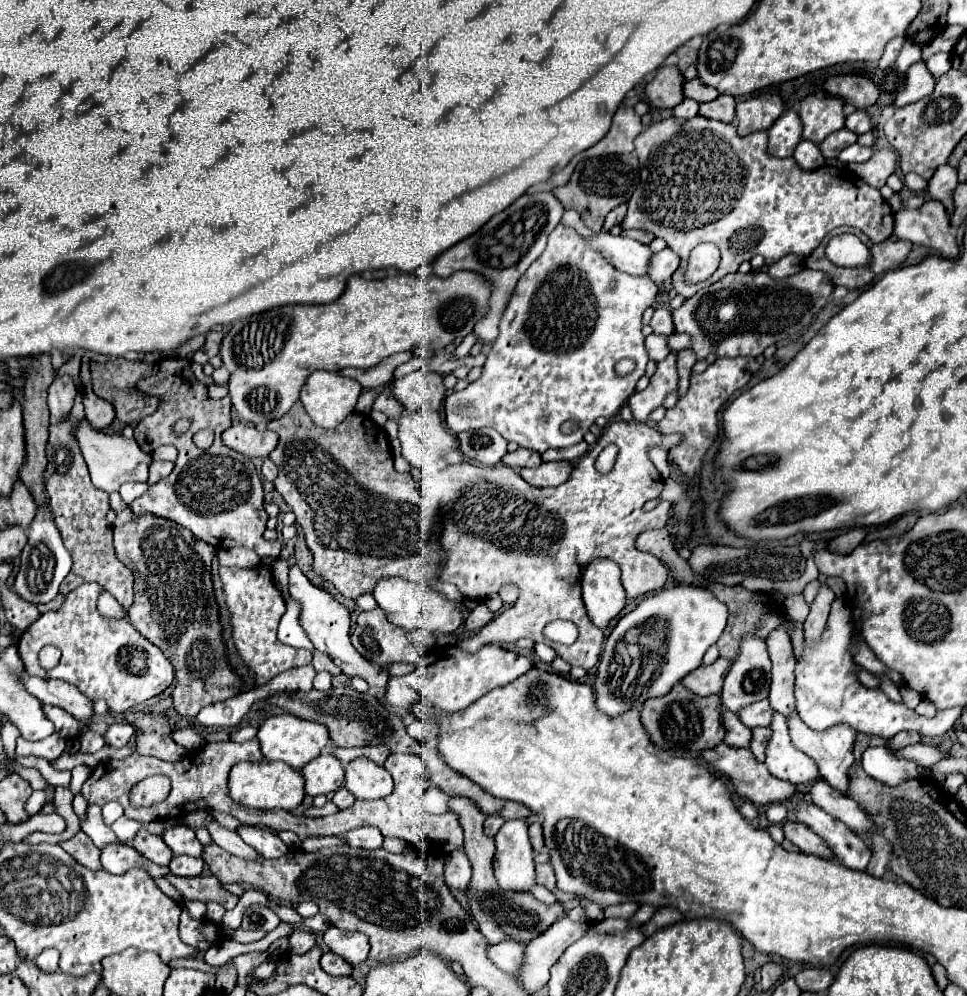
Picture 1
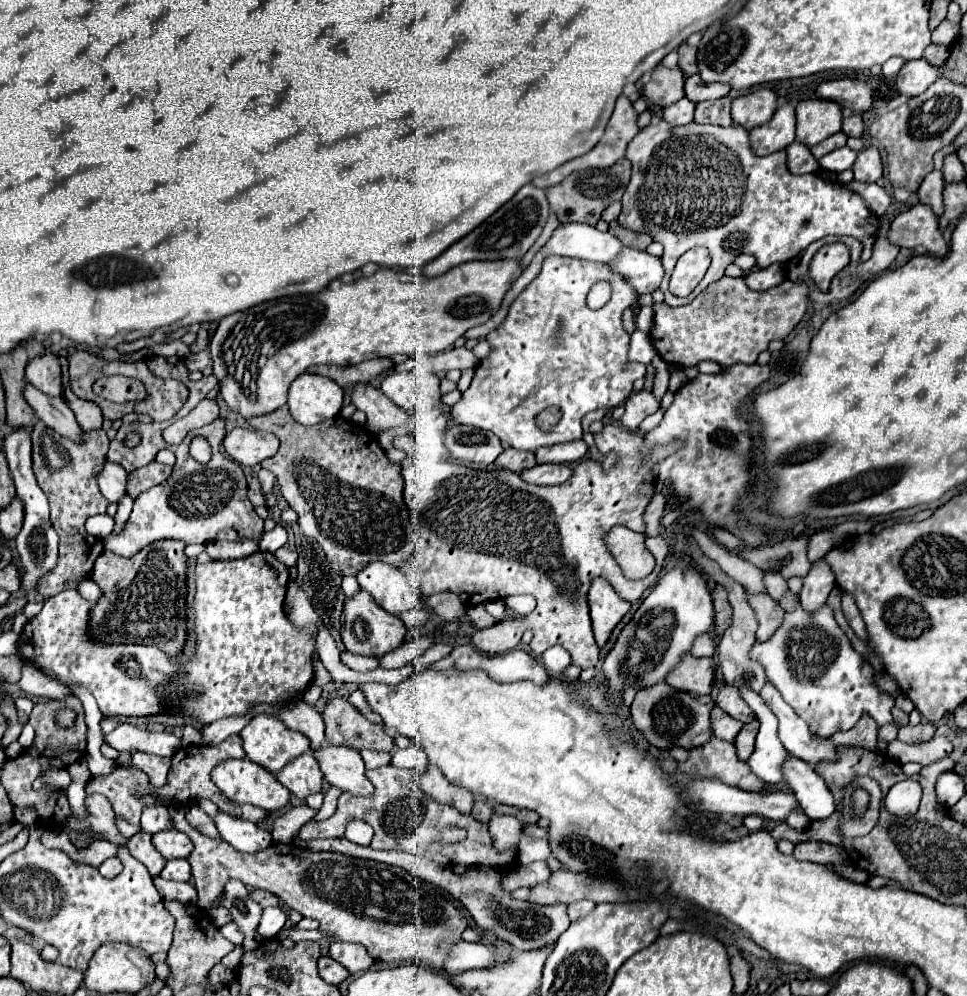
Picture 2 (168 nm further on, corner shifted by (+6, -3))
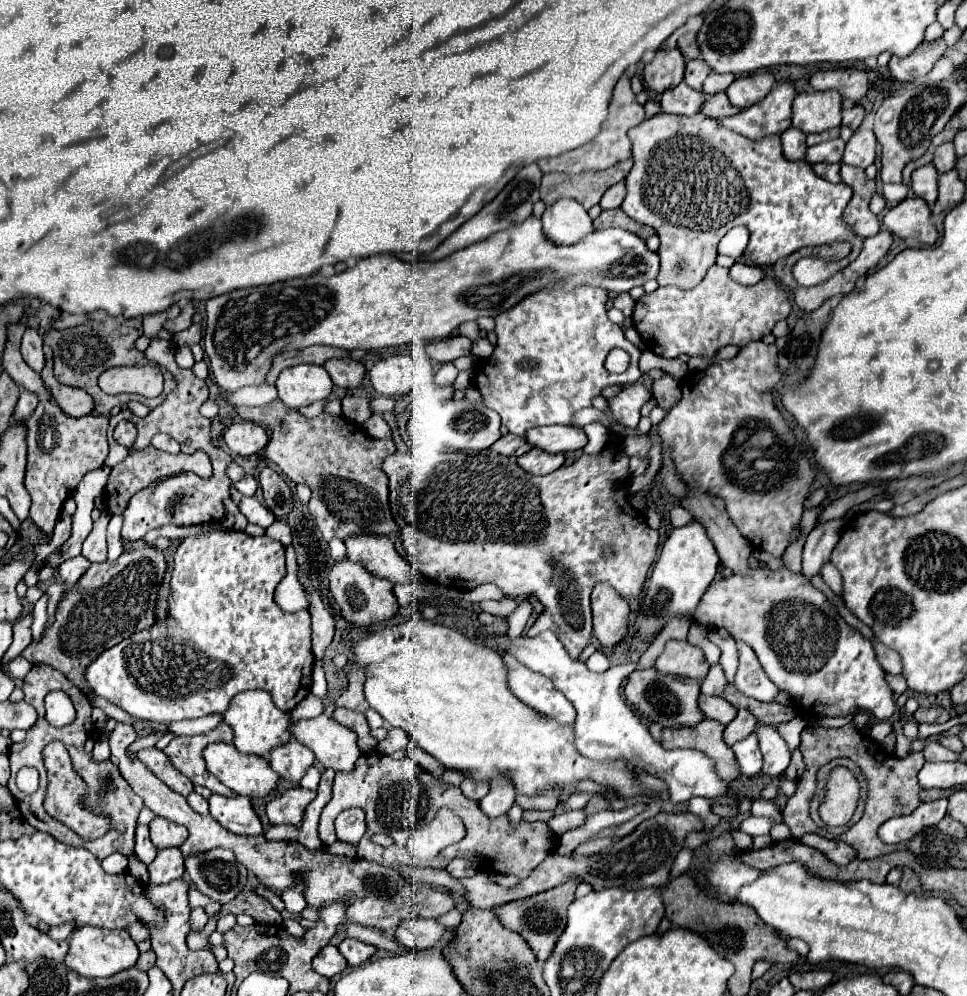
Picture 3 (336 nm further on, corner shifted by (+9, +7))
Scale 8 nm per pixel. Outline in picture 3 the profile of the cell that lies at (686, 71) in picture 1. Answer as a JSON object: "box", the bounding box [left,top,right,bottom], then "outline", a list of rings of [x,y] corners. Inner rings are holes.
{"box":[679,34,699,60],"outline":[[[683,34],[679,38],[679,50],[685,56],[685,60],[697,58],[699,56],[699,48],[697,48],[697,42],[695,42],[695,34]]]}

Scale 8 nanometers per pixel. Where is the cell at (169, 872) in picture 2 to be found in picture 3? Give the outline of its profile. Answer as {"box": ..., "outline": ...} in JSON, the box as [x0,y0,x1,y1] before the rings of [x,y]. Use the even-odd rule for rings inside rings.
{"box":[147,848,183,884],"outline":[[[165,848],[159,850],[157,858],[147,866],[149,870],[149,882],[151,884],[169,884],[183,876],[183,856],[179,848]]]}

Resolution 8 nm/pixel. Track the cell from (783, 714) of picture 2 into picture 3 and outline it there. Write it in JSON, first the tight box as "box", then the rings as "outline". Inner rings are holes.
{"box":[735,644,779,702],"outline":[[[737,644],[737,648],[739,648],[739,672],[735,676],[737,690],[759,702],[775,702],[779,688],[767,678],[755,652],[747,644]]]}

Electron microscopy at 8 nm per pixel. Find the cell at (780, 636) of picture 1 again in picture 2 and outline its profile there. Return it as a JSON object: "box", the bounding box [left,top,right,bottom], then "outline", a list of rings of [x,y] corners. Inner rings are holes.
{"box":[746,590,784,642],"outline":[[[746,590],[746,598],[748,598],[748,602],[750,602],[750,606],[758,618],[758,640],[764,642],[774,634],[774,630],[778,630],[782,616],[784,616],[784,610],[766,592],[752,594]]]}

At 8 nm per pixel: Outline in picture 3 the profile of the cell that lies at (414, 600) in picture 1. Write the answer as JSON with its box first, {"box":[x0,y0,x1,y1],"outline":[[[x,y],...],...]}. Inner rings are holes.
{"box":[345,536,419,586],"outline":[[[357,536],[345,540],[345,546],[351,562],[363,564],[367,572],[391,580],[395,586],[411,584],[419,578],[409,562],[397,554],[393,540],[387,540],[387,536]]]}

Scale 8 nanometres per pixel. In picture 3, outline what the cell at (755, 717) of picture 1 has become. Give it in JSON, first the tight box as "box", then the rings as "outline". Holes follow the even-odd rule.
{"box":[701,664,727,696],"outline":[[[715,664],[715,666],[711,666],[707,678],[701,682],[701,692],[707,696],[721,696],[725,686],[727,686],[727,680],[723,676],[723,668],[721,668],[721,664]]]}

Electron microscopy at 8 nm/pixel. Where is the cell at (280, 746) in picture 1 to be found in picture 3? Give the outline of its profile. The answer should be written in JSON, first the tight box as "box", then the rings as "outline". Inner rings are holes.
{"box":[223,690,291,758],"outline":[[[251,690],[251,692],[239,694],[235,698],[235,704],[231,704],[231,708],[223,716],[225,716],[225,722],[235,732],[235,742],[233,742],[235,748],[243,754],[255,754],[255,756],[267,758],[267,754],[273,748],[283,746],[291,740],[289,712],[275,708],[271,696],[267,696],[267,692],[263,692],[263,690]]]}

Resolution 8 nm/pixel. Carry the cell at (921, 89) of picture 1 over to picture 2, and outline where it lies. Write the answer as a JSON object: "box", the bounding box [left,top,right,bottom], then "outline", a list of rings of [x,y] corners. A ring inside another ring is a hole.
{"box":[896,58,940,96],"outline":[[[918,58],[918,60],[910,60],[902,66],[902,70],[898,72],[898,78],[896,78],[896,88],[900,94],[918,96],[938,78],[940,78],[940,68],[932,66],[926,58]]]}

